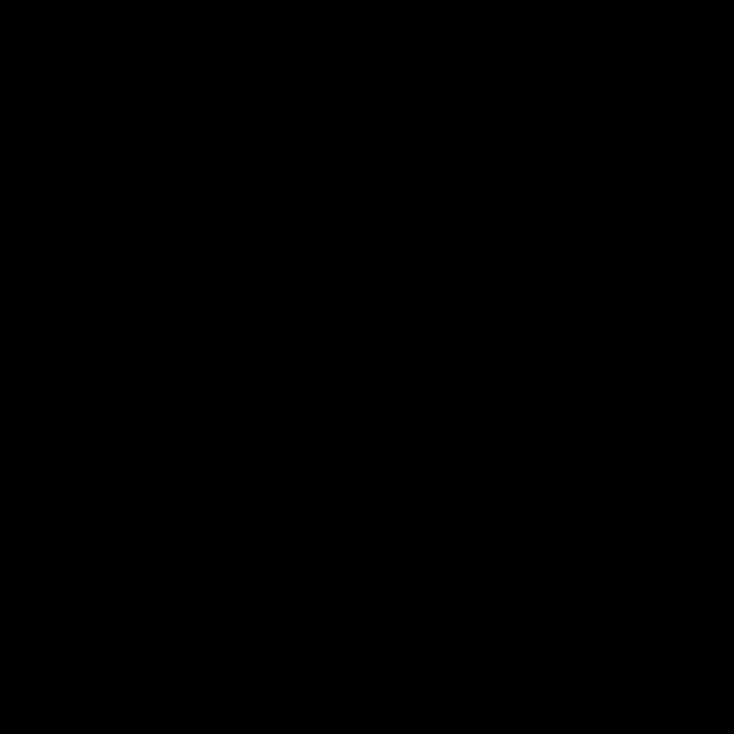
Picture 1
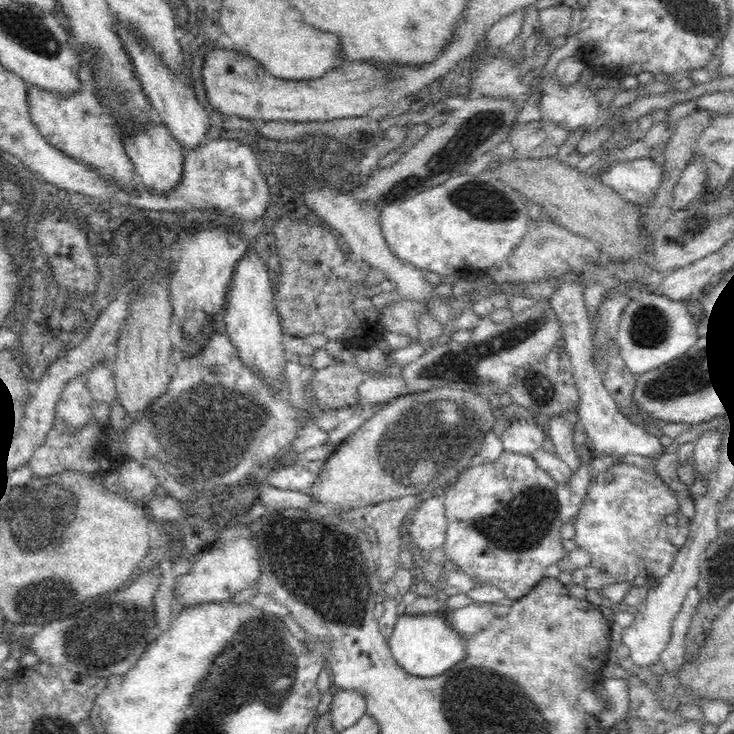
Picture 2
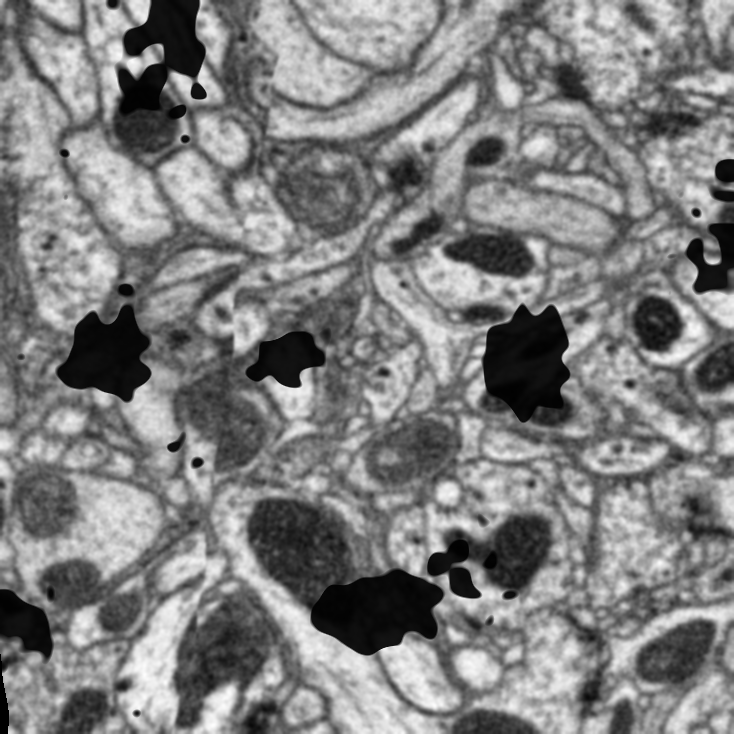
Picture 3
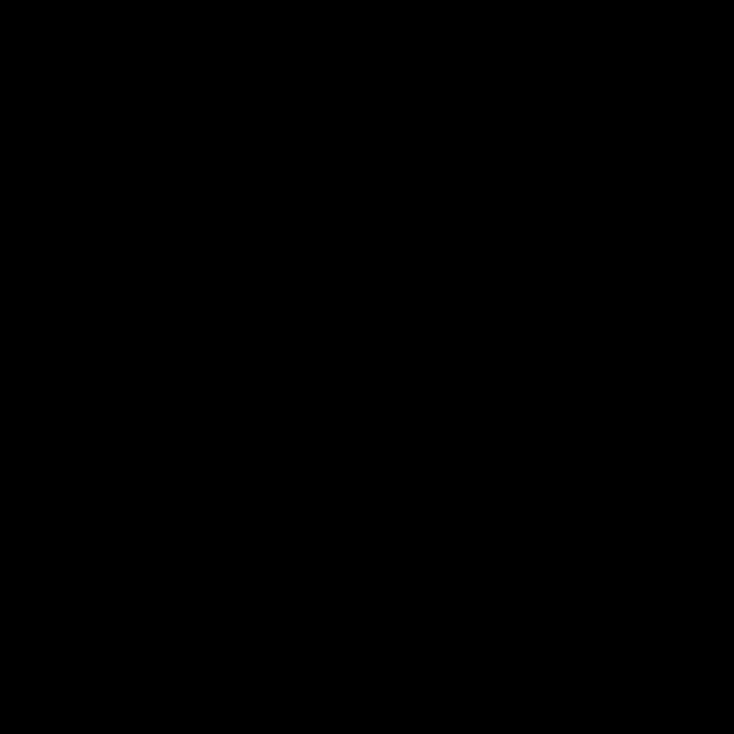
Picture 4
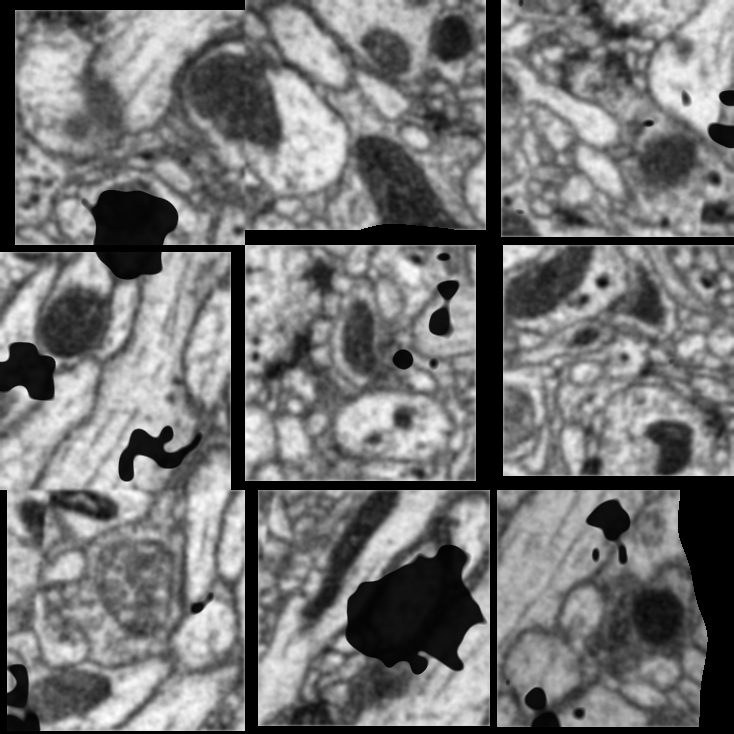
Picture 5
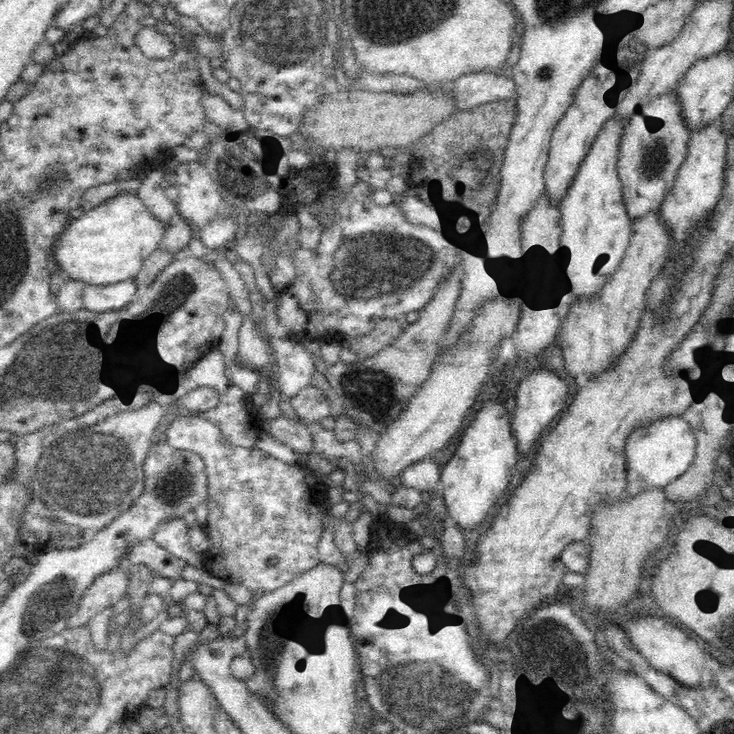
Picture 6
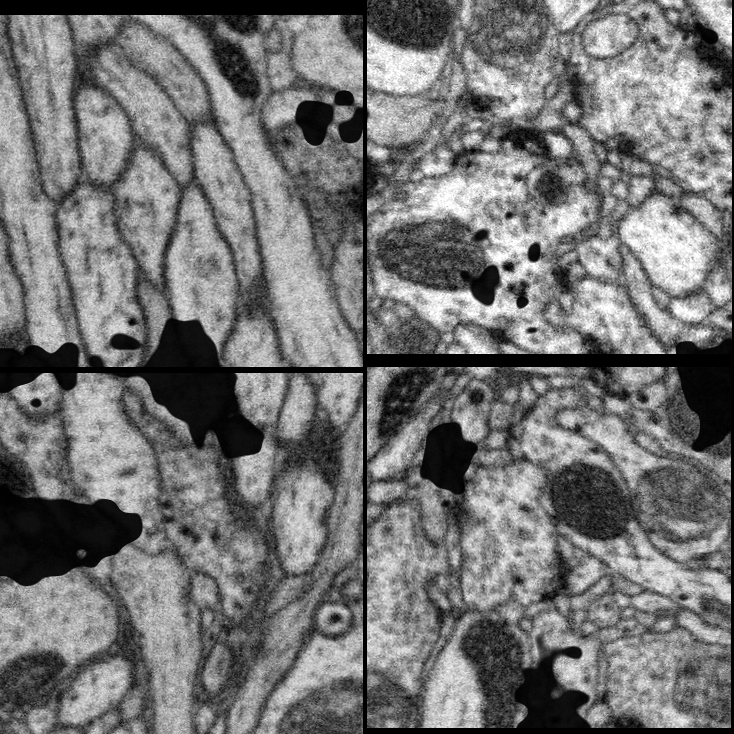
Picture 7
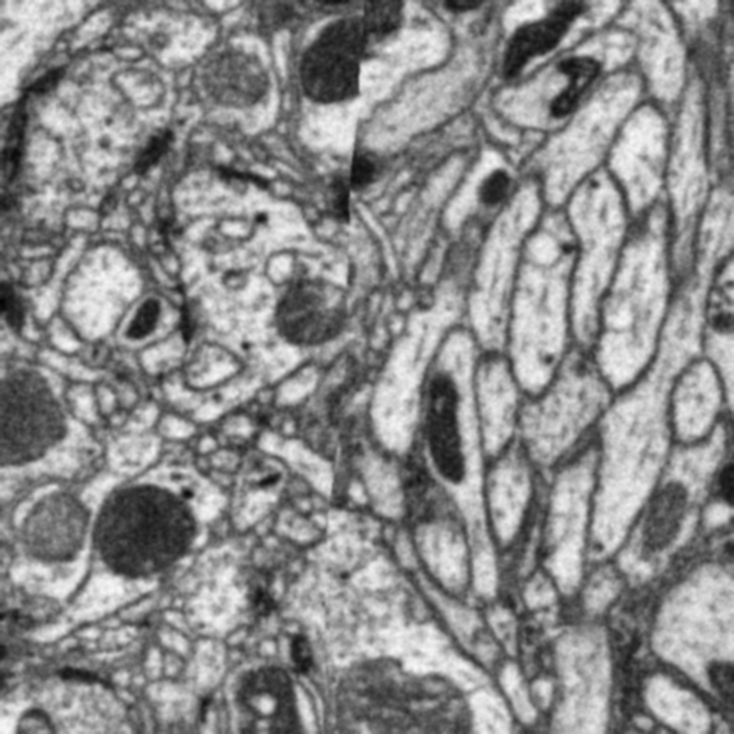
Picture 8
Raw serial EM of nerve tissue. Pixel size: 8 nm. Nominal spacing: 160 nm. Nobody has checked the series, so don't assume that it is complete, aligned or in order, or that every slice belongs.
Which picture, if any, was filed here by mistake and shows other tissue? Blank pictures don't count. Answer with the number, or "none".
none

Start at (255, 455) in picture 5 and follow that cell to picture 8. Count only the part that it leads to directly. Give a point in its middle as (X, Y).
(97, 293)

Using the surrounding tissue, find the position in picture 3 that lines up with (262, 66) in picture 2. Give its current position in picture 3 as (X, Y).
(276, 90)

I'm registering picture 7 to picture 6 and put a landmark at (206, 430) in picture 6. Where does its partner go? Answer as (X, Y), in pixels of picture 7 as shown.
(562, 446)

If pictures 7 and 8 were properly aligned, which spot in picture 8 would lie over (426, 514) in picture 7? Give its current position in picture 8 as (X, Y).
(314, 563)

